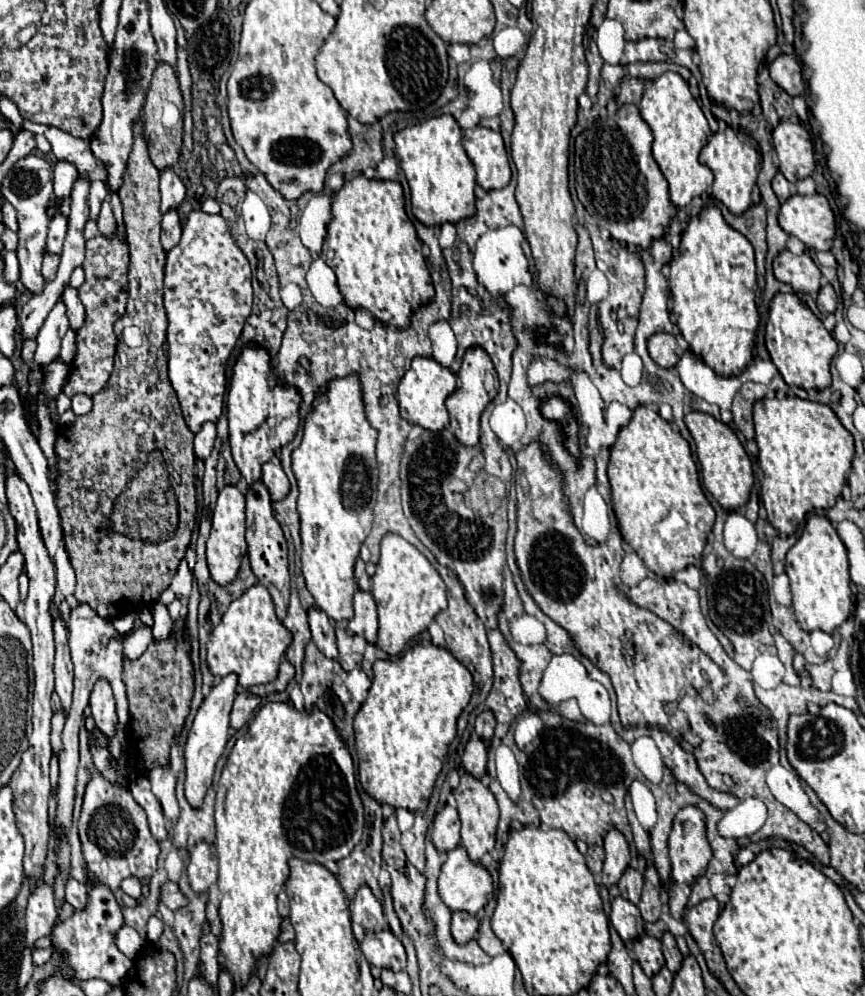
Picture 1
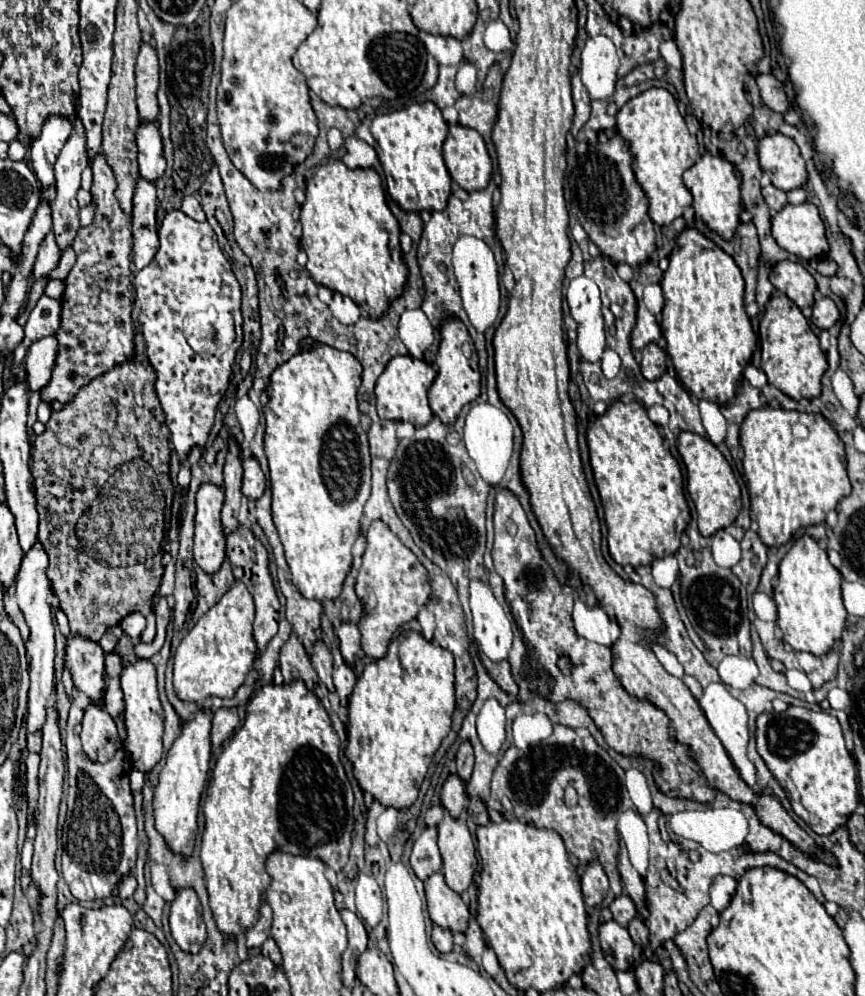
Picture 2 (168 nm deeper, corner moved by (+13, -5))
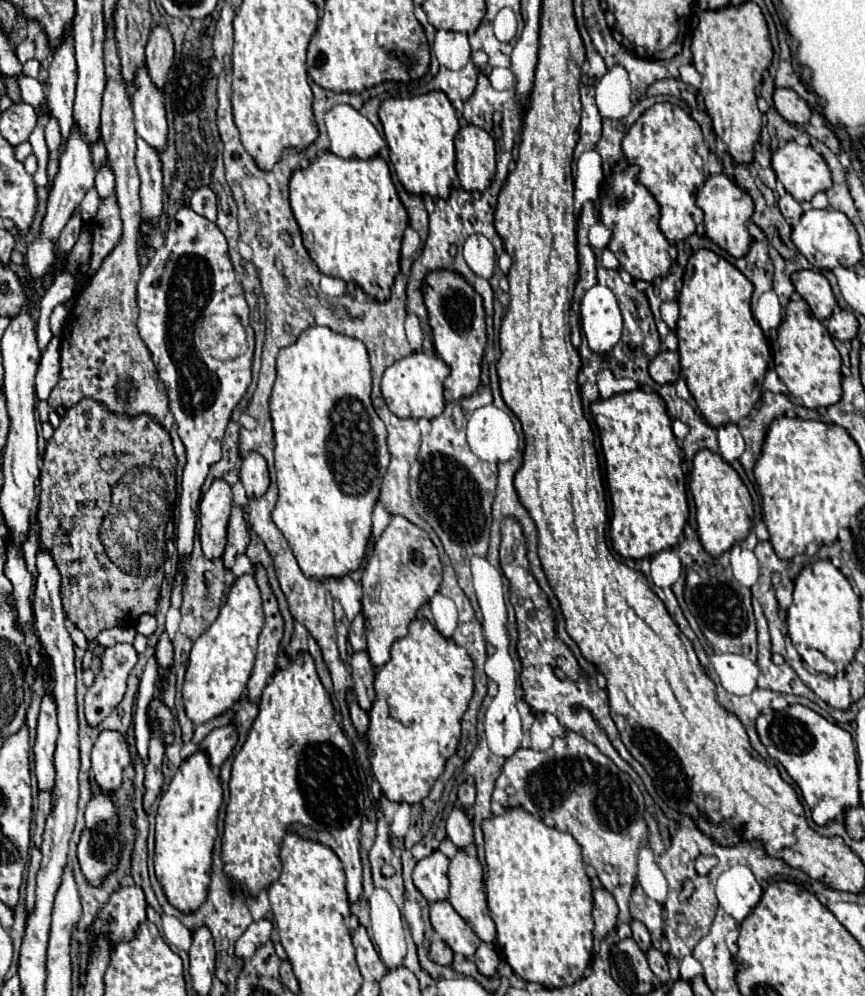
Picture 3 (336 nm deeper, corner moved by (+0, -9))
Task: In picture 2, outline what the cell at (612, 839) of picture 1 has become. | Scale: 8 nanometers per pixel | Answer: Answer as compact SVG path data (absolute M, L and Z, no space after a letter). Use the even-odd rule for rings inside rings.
M598 859L590 861L586 867L586 873L582 875L582 893L588 907L598 905L608 893L608 877Z

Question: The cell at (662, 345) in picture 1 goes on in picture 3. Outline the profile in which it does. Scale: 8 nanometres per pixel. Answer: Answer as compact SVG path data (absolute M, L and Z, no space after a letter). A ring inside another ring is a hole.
M659 351L657 357L649 365L649 373L657 383L675 383L681 367L679 367L679 353L677 351Z

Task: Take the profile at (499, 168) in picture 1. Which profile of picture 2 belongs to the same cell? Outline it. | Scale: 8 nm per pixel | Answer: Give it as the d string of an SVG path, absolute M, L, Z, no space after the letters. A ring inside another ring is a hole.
M454 125L444 141L444 161L452 179L466 191L486 189L492 175L492 161L478 131Z

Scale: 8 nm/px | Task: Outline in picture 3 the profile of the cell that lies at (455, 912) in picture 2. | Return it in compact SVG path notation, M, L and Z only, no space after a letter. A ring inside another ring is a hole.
M449 901L431 903L429 917L431 917L431 925L435 933L451 947L455 955L463 955L467 959L475 955L481 941L471 931L471 927L455 913Z

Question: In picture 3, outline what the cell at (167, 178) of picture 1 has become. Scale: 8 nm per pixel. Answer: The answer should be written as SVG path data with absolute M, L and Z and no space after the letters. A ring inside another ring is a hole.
M141 65L135 71L135 91L131 95L133 111L135 111L135 127L137 135L143 137L151 147L163 151L167 145L167 119L163 109L163 95L151 83L147 65Z

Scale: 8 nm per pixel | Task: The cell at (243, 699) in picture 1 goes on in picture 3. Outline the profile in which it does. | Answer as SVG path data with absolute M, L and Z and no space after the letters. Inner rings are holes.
M227 725L227 727L221 727L221 729L213 729L199 743L199 749L203 753L207 753L207 759L209 759L211 767L217 769L231 755L235 743L237 743L237 729L233 725Z

